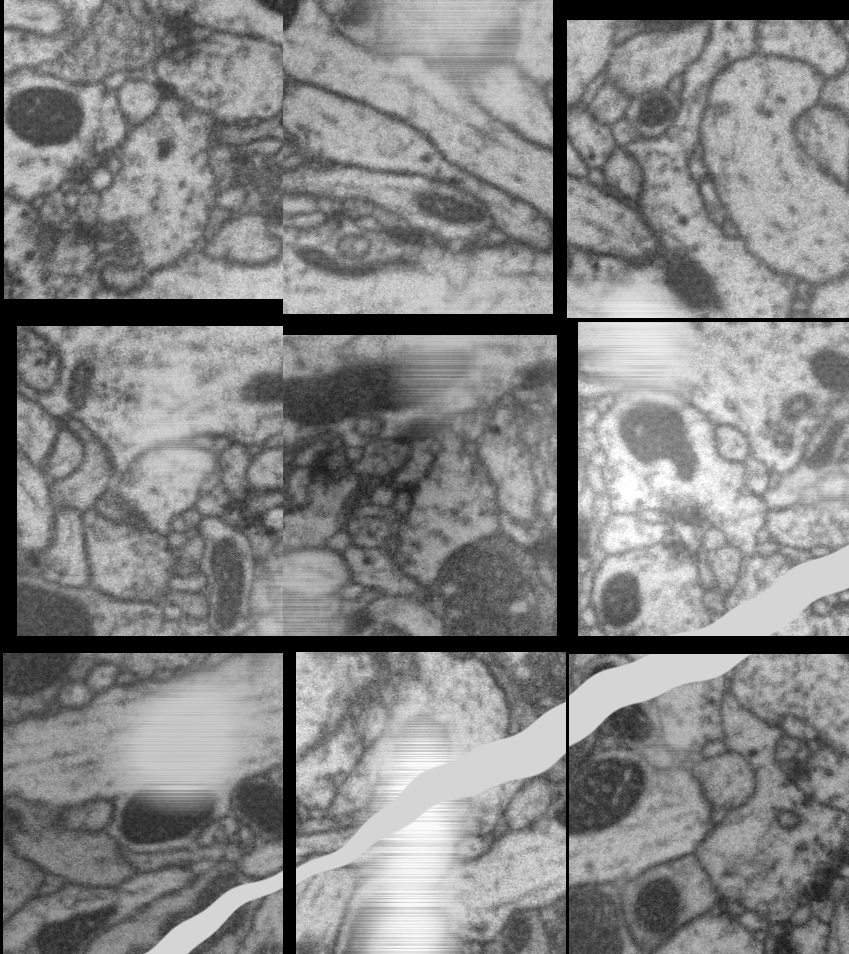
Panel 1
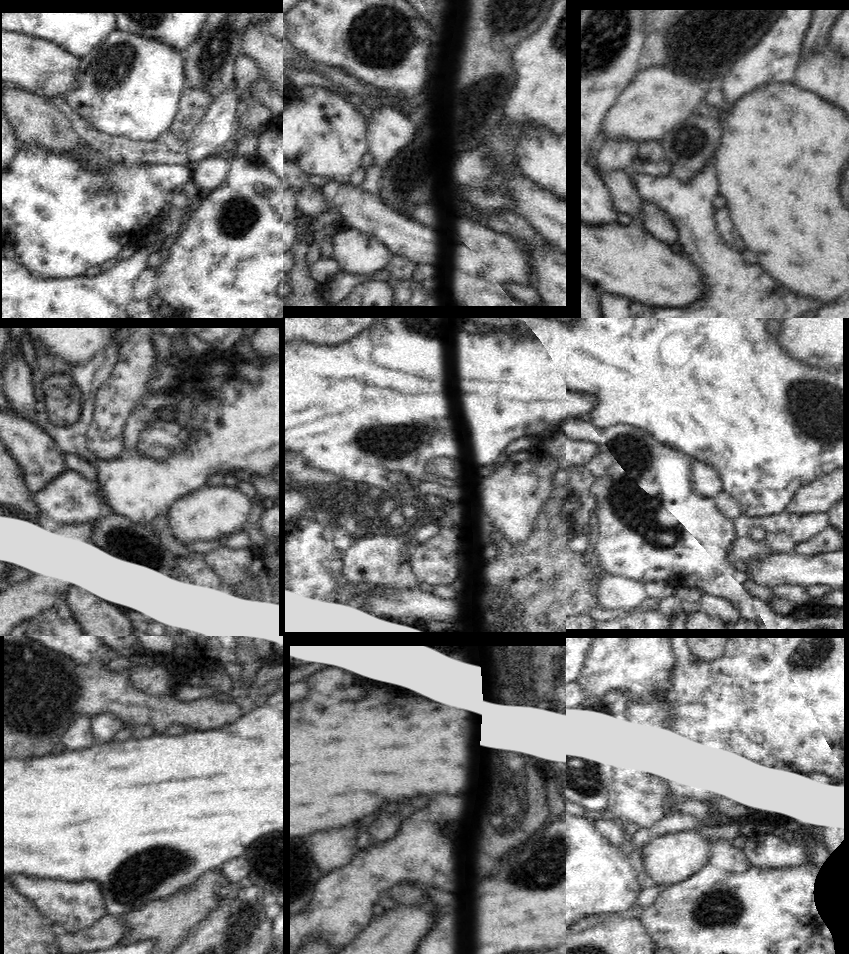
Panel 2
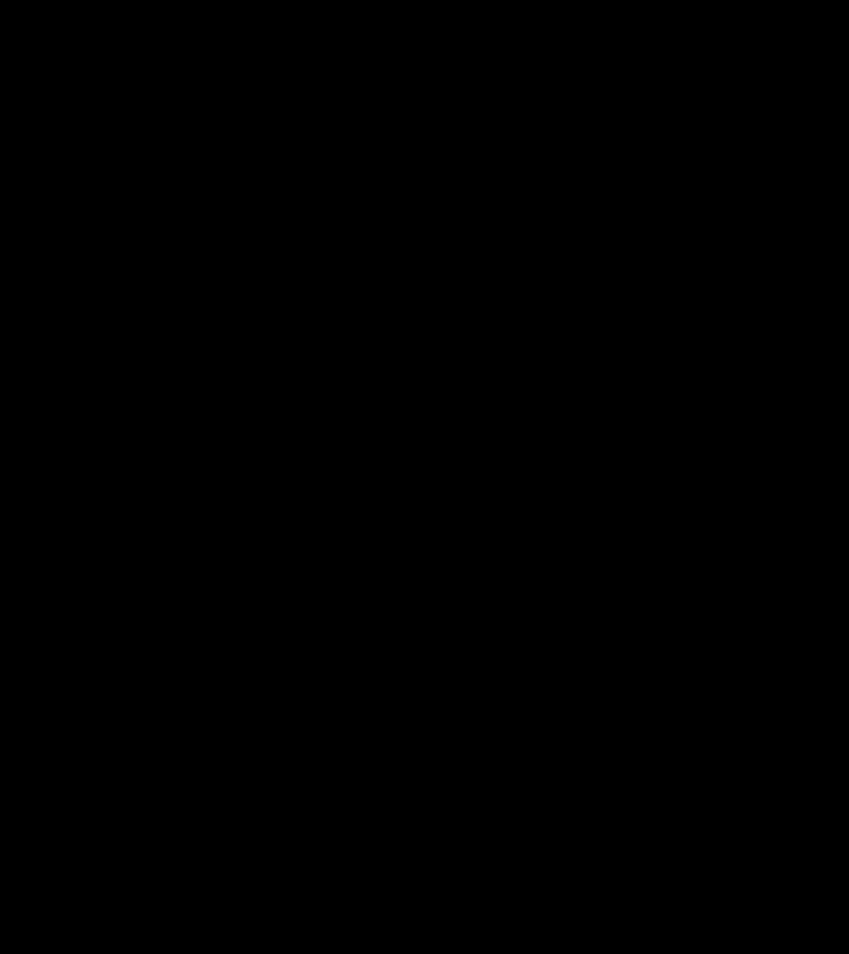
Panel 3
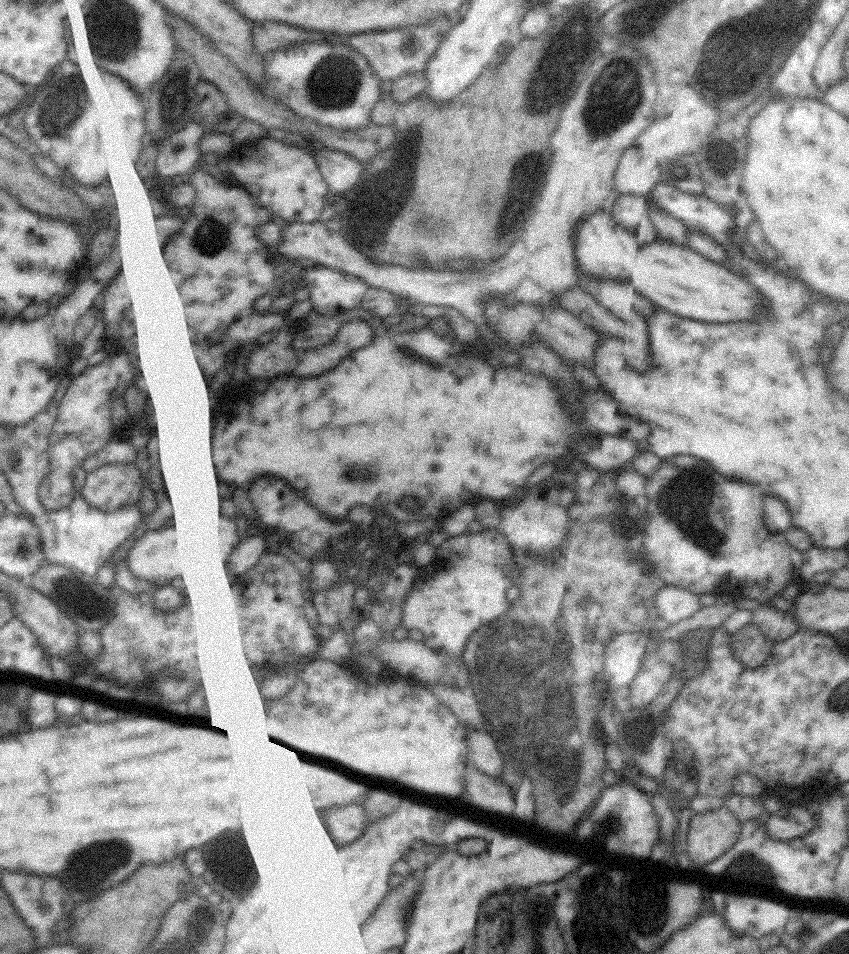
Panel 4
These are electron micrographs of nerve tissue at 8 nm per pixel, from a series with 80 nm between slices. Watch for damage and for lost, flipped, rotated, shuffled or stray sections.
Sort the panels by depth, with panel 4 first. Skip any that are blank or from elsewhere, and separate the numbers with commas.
4, 2, 1

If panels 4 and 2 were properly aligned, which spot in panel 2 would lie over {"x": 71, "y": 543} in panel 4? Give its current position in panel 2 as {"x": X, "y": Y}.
{"x": 121, "y": 498}

